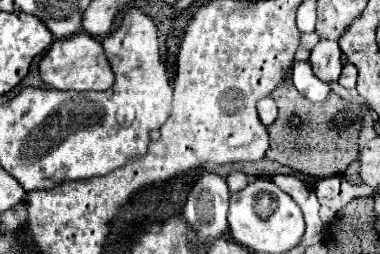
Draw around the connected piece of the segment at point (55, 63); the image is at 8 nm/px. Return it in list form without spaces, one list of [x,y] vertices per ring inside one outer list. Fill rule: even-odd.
[[[78,33],[66,39],[56,39],[48,53],[38,63],[40,77],[54,89],[76,89],[76,91],[104,91],[114,83],[114,73],[104,55],[102,43],[88,33]]]

